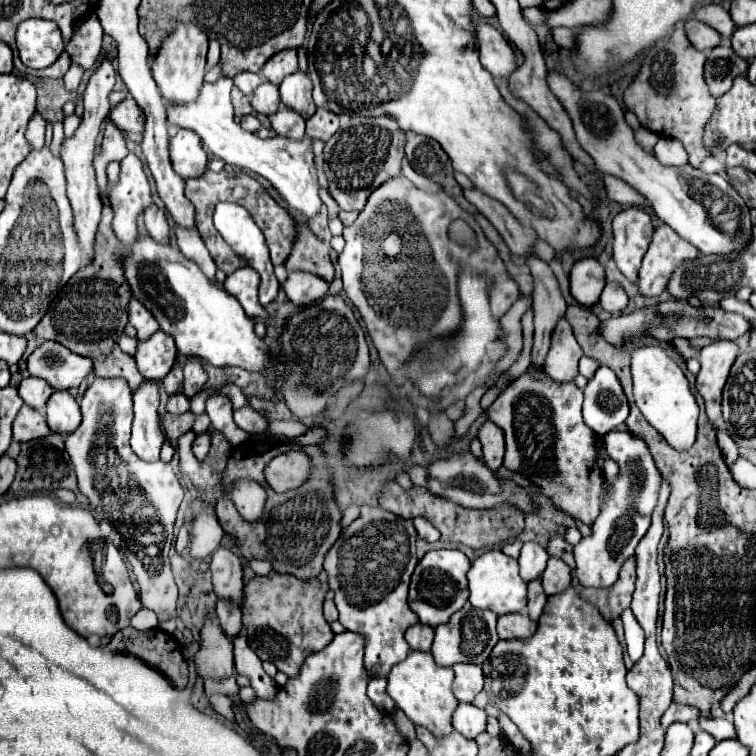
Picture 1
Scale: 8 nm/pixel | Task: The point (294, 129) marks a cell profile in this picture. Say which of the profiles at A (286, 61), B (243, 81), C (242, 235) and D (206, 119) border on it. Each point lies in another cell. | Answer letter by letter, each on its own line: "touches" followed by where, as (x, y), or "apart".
A: apart
B: apart
C: apart
D: touches (291, 138)

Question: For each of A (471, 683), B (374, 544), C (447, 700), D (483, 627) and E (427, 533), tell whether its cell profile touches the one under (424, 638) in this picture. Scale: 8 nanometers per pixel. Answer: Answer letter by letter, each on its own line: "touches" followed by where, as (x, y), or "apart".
A: apart
B: touches (404, 635)
C: touches (420, 650)
D: touches (432, 640)
E: apart

